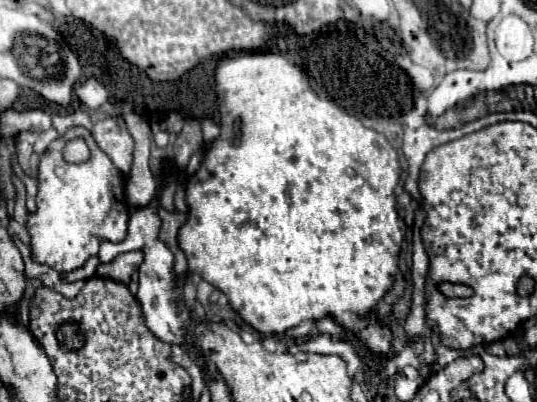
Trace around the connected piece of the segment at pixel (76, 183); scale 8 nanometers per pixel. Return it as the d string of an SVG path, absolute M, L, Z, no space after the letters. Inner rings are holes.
M74 127L66 135L50 143L40 159L38 171L38 211L28 215L26 229L32 241L32 259L50 265L62 273L70 273L84 265L90 255L98 253L102 239L122 241L128 225L128 203L124 195L124 179L112 165L108 155L98 149L92 135L84 127ZM84 139L90 147L90 159L78 165L64 161L62 149L66 141Z

